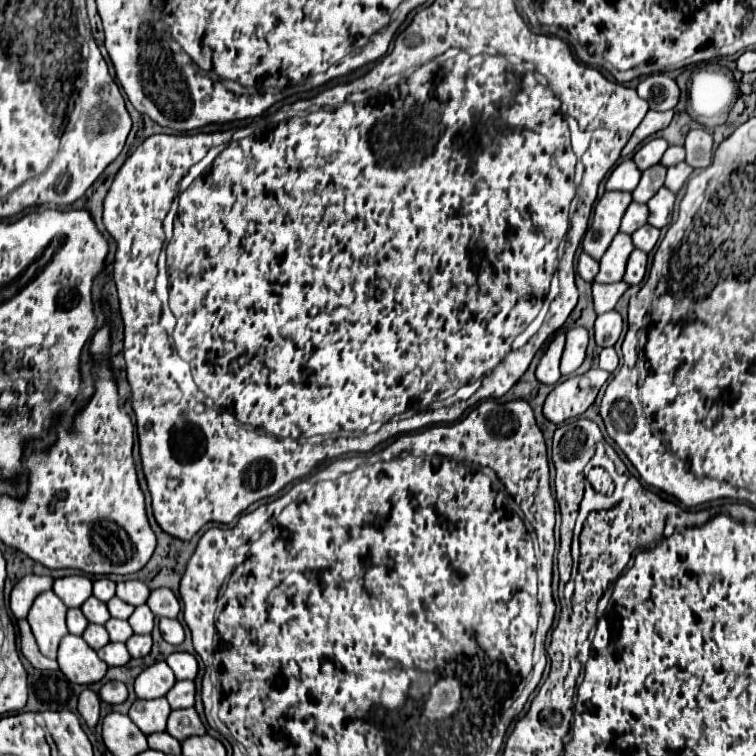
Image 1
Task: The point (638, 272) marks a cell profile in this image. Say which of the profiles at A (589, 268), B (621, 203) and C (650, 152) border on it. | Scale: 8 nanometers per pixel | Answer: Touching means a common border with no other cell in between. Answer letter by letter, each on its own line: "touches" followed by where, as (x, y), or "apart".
A: apart
B: apart
C: apart

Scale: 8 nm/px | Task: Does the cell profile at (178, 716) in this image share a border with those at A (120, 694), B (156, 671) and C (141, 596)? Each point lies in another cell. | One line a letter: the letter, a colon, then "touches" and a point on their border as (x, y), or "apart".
A: apart
B: apart
C: apart

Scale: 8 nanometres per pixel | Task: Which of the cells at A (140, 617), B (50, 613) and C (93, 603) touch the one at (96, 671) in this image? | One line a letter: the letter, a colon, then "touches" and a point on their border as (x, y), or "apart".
A: apart
B: touches (59, 644)
C: apart

